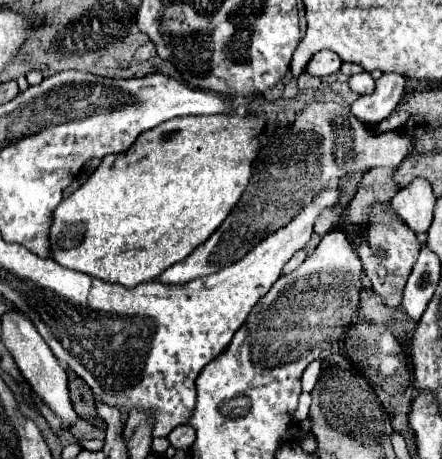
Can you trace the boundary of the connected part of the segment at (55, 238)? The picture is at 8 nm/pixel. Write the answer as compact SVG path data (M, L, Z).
M214 114L214 116L180 116L178 120L168 120L162 122L158 128L152 128L150 132L142 132L138 136L138 140L134 142L134 146L130 150L126 150L124 154L110 154L102 160L102 164L94 170L94 174L68 198L64 198L54 214L52 214L52 224L50 224L50 232L48 232L48 240L50 240L50 254L52 258L72 270L84 272L88 276L100 278L100 280L108 280L112 284L120 284L124 288L134 288L142 282L152 282L156 280L168 266L172 266L174 262L180 262L184 256L188 256L198 244L202 244L220 224L222 220L228 216L228 212L234 208L234 204L238 202L238 198L242 196L250 174L252 174L252 162L258 156L258 142L254 142L252 138L258 136L264 128L264 116L238 116L238 114Z

